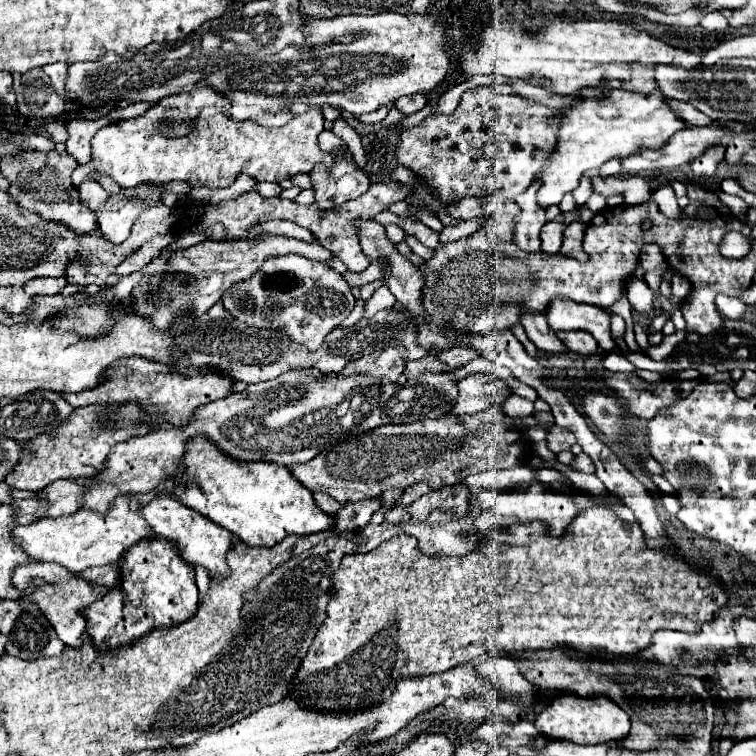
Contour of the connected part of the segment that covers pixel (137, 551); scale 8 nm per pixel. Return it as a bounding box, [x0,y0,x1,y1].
[84,538,198,650]

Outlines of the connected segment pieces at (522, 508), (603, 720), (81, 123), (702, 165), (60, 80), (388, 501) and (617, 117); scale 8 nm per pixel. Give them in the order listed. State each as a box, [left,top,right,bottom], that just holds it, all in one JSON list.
[[494,482,578,536],[536,692,630,744],[66,118,110,164],[692,148,724,178],[42,62,68,98],[382,490,402,510],[538,90,690,208]]

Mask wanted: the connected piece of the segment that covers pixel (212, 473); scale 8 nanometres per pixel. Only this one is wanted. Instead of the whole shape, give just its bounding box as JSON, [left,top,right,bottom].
[174,436,334,548]

